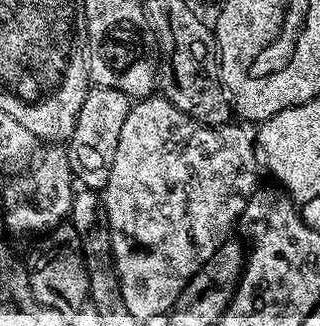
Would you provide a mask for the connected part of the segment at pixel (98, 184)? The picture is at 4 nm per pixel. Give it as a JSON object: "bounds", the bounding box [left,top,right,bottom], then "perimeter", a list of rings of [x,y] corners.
{"bounds":[65,87,132,190],"perimeter":[[[91,87],[84,98],[84,106],[80,106],[80,114],[76,114],[76,126],[65,145],[66,157],[70,160],[70,171],[73,179],[83,188],[95,190],[105,189],[108,174],[112,174],[112,162],[116,162],[116,146],[120,146],[120,130],[124,127],[124,118],[128,118],[128,110],[132,103],[118,88]]]}

